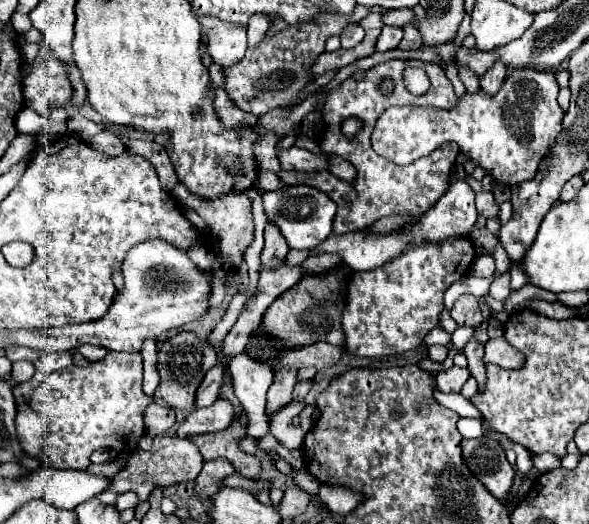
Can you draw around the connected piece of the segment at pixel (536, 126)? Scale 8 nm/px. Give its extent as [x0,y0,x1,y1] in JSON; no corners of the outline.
[373,68,563,186]

